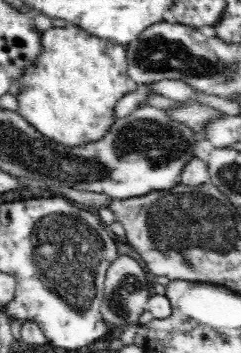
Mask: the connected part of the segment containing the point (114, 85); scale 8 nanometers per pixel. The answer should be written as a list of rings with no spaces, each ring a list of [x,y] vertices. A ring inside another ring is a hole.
[[[76,25],[52,27],[41,34],[42,50],[38,58],[18,78],[17,113],[40,134],[66,147],[78,147],[106,136],[114,124],[114,106],[137,87],[127,75],[127,52],[124,45],[90,35]]]

